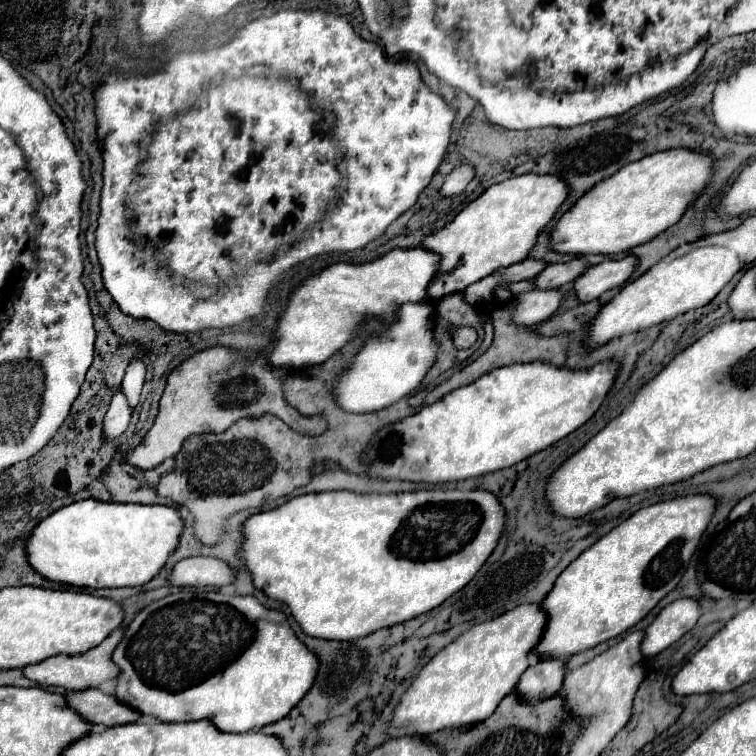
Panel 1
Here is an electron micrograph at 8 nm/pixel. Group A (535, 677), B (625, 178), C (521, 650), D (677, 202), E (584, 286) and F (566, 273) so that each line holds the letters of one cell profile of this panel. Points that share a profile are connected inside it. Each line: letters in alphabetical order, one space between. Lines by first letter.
A
B D
C
E
F

